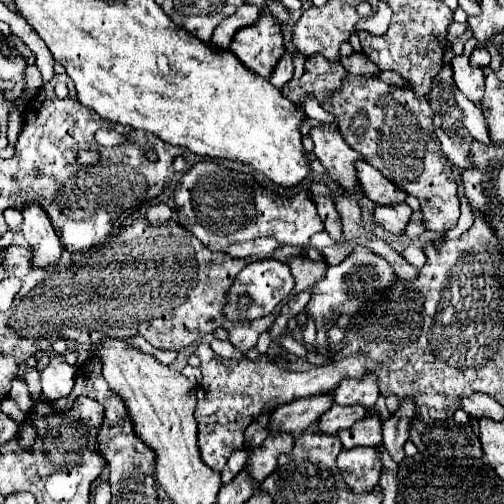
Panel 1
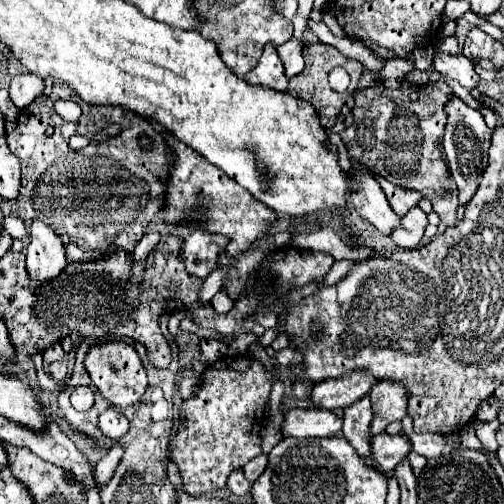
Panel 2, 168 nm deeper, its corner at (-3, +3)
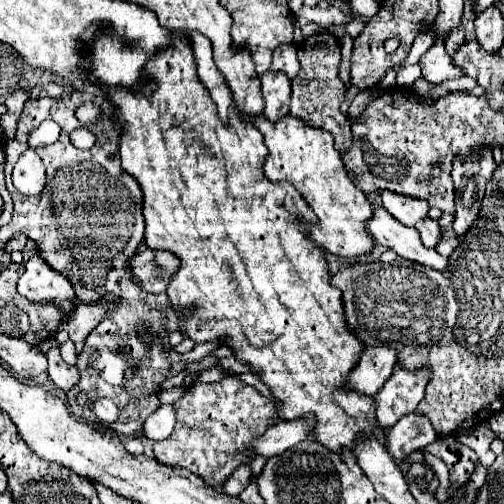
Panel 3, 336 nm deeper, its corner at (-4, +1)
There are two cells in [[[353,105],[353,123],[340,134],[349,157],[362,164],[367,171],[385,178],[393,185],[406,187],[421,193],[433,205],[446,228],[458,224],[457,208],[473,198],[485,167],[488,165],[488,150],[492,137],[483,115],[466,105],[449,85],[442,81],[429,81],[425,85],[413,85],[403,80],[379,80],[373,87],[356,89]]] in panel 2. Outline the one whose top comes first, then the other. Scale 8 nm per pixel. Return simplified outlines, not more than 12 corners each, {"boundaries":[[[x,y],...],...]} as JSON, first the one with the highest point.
{"boundaries":[[[356,89],[349,157],[421,193],[446,228],[458,192],[442,139],[453,90]],[[452,94],[442,148],[460,205],[473,198],[492,137]]]}

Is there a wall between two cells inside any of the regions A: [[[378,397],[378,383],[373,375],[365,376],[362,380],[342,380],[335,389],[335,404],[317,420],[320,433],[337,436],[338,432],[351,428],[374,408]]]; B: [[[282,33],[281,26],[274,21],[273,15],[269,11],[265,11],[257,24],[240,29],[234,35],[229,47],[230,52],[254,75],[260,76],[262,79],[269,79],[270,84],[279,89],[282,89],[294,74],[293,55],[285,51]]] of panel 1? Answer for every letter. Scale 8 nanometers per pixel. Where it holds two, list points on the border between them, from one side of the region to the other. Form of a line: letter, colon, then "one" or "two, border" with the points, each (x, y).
A: two, border (335, 404), (337, 403), (340, 406), (358, 405), (367, 410)
B: two, border (285, 51), (273, 67), (269, 78)

